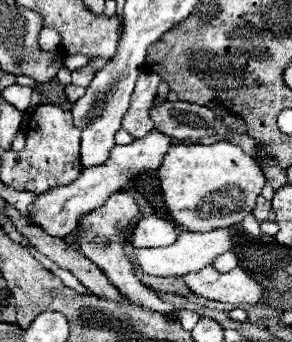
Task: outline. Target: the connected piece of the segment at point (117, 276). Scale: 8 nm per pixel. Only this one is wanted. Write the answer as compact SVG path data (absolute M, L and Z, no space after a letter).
M118 190L116 194L112 194L104 206L100 206L100 210L92 210L92 214L84 214L84 218L80 218L80 226L76 228L78 234L78 242L80 242L80 250L86 258L90 258L98 268L102 268L106 272L106 276L110 278L110 282L124 294L128 296L132 302L160 312L164 316L174 316L178 318L178 312L174 310L172 304L160 300L152 290L148 290L146 286L140 284L140 280L136 280L134 276L134 268L132 262L126 254L126 244L128 244L128 234L132 232L132 226L136 226L136 220L140 218L140 206L138 202L132 198L132 194Z

